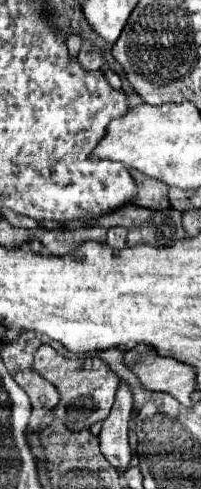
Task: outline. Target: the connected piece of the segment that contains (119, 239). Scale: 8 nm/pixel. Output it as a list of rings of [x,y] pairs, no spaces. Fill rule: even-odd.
[[[111,227],[109,233],[107,233],[107,243],[111,247],[125,247],[125,237],[127,237],[127,229],[125,227]]]

